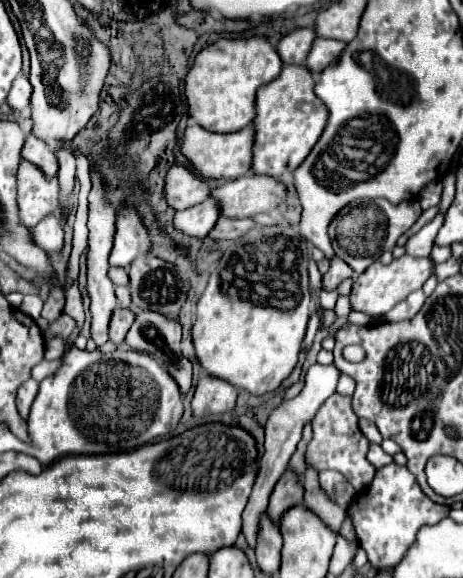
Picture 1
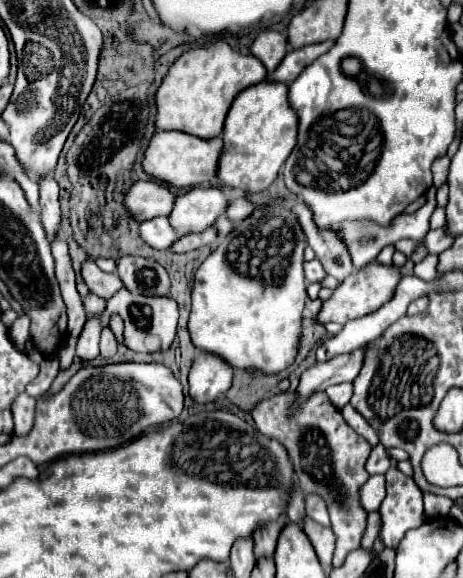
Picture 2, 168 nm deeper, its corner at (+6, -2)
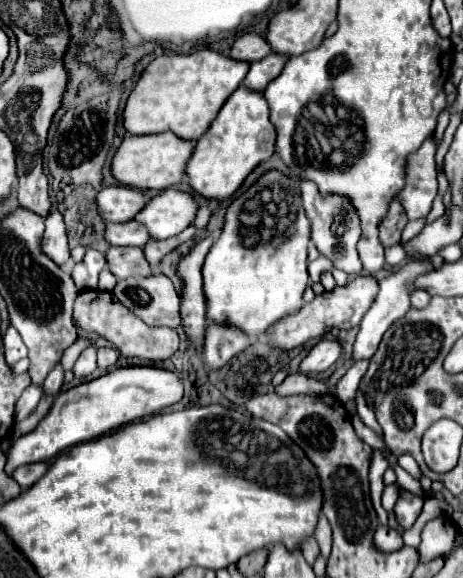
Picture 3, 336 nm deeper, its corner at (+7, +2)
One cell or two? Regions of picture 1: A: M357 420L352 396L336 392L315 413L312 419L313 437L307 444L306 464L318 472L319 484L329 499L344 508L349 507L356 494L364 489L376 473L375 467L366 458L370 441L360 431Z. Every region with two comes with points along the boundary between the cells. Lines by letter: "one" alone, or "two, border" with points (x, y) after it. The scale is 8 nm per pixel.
A: two, border (318, 472), (323, 469), (338, 470), (358, 491)

